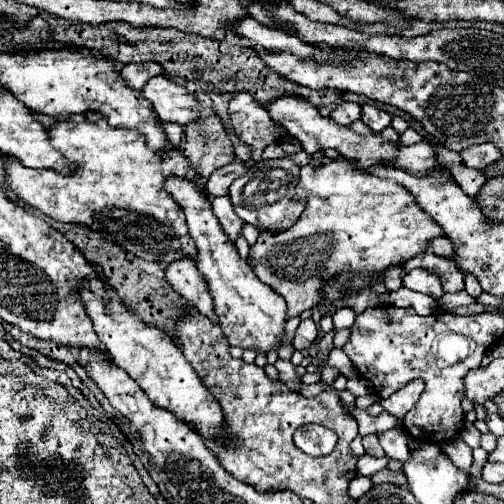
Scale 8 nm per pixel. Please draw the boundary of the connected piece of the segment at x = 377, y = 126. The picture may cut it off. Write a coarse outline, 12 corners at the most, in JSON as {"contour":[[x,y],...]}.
{"contour":[[361,107],[361,121],[381,133],[391,125],[391,115],[373,107]]}

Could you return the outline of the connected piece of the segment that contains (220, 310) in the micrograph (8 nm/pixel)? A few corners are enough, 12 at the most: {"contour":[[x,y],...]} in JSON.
{"contour":[[193,181],[165,189],[185,211],[229,343],[269,353],[287,305],[239,259]]}

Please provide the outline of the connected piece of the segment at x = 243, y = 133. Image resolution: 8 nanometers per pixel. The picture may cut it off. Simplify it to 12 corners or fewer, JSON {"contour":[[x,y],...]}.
{"contour":[[249,93],[229,103],[229,119],[241,141],[261,159],[271,141],[287,139],[287,131],[271,121]]}

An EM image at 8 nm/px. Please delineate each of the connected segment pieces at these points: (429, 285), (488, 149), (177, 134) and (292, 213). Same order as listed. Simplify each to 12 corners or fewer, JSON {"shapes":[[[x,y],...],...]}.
{"shapes":[[[413,269],[403,277],[411,291],[433,299],[443,297],[441,281],[427,269]],[[491,143],[461,151],[465,167],[483,171],[503,155]],[[160,122],[160,127],[173,148],[178,148],[183,127]],[[259,161],[233,181],[235,213],[281,233],[305,209],[299,165]]]}

